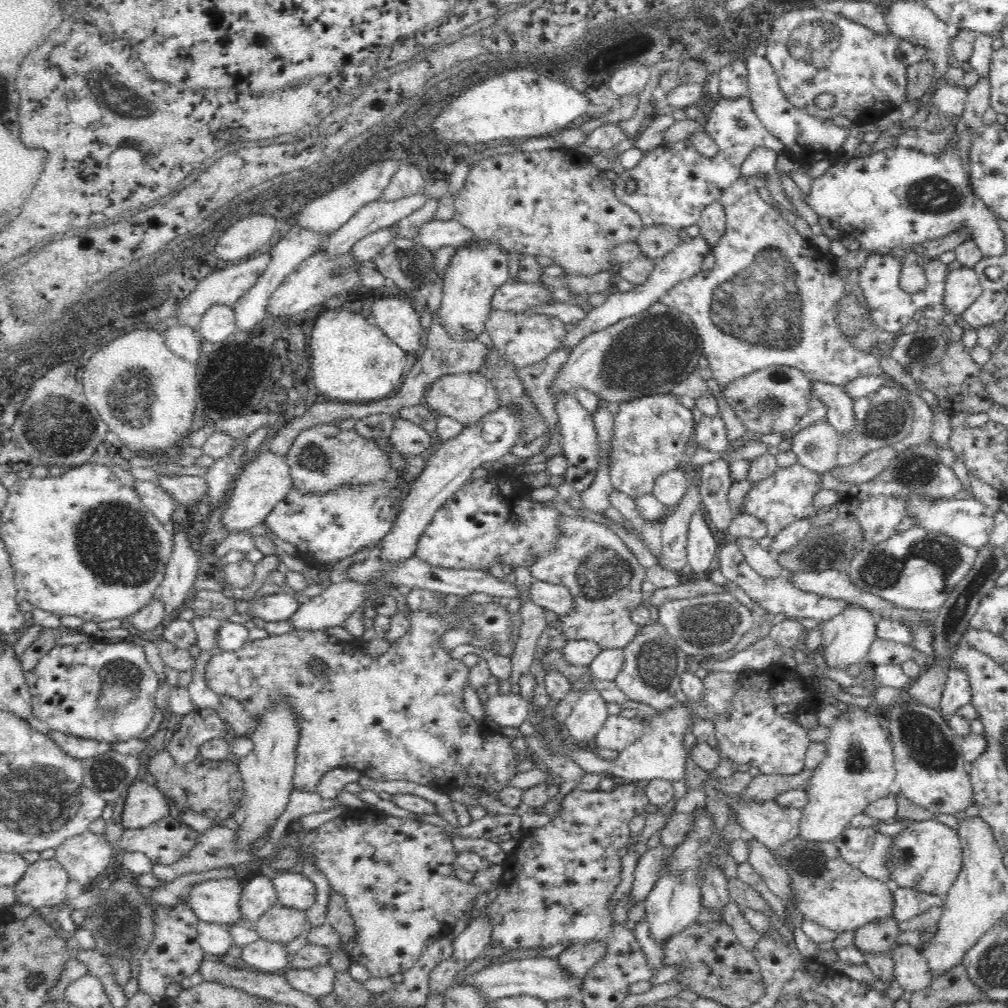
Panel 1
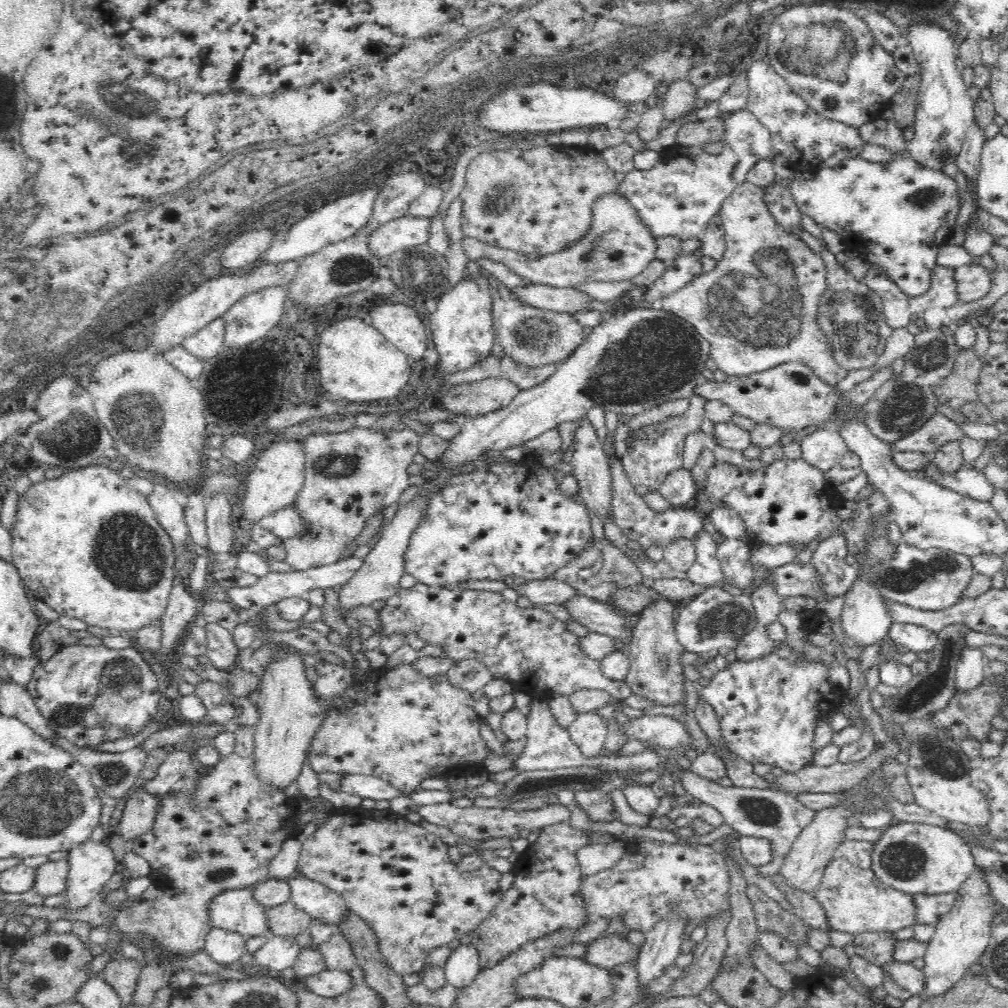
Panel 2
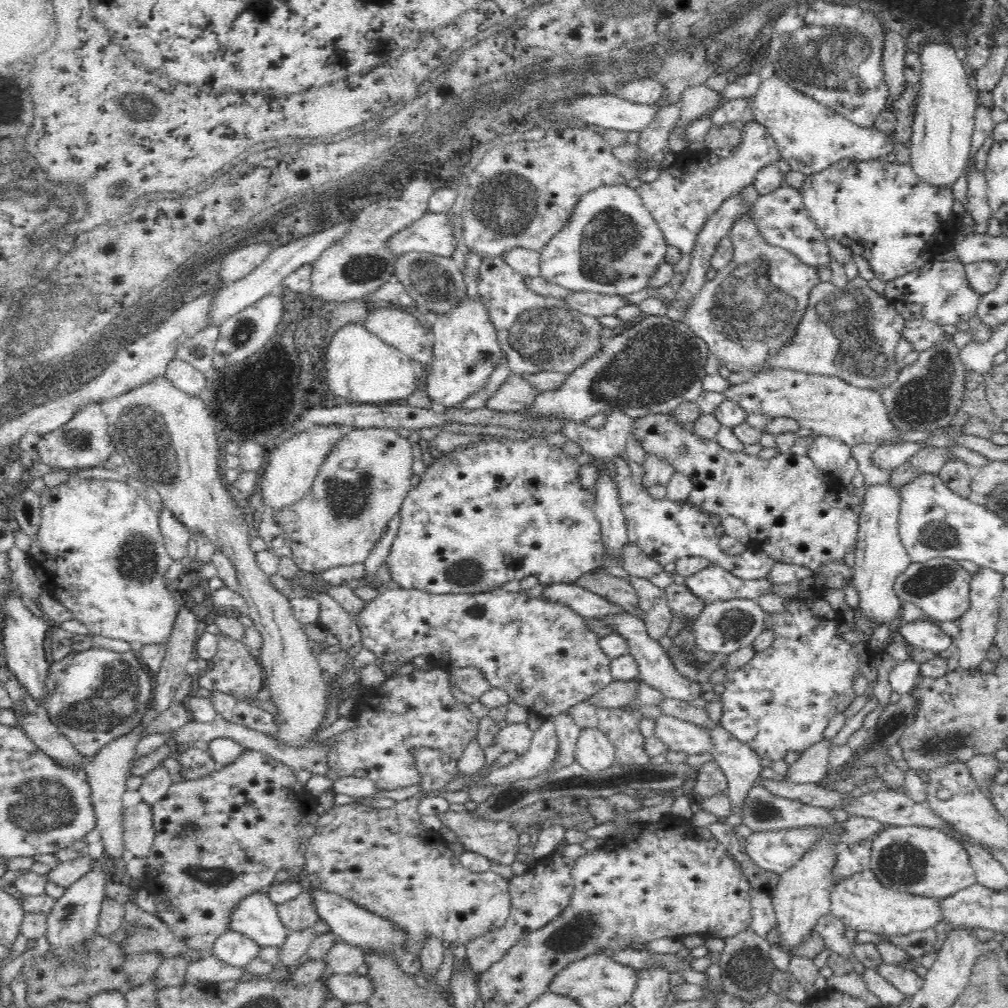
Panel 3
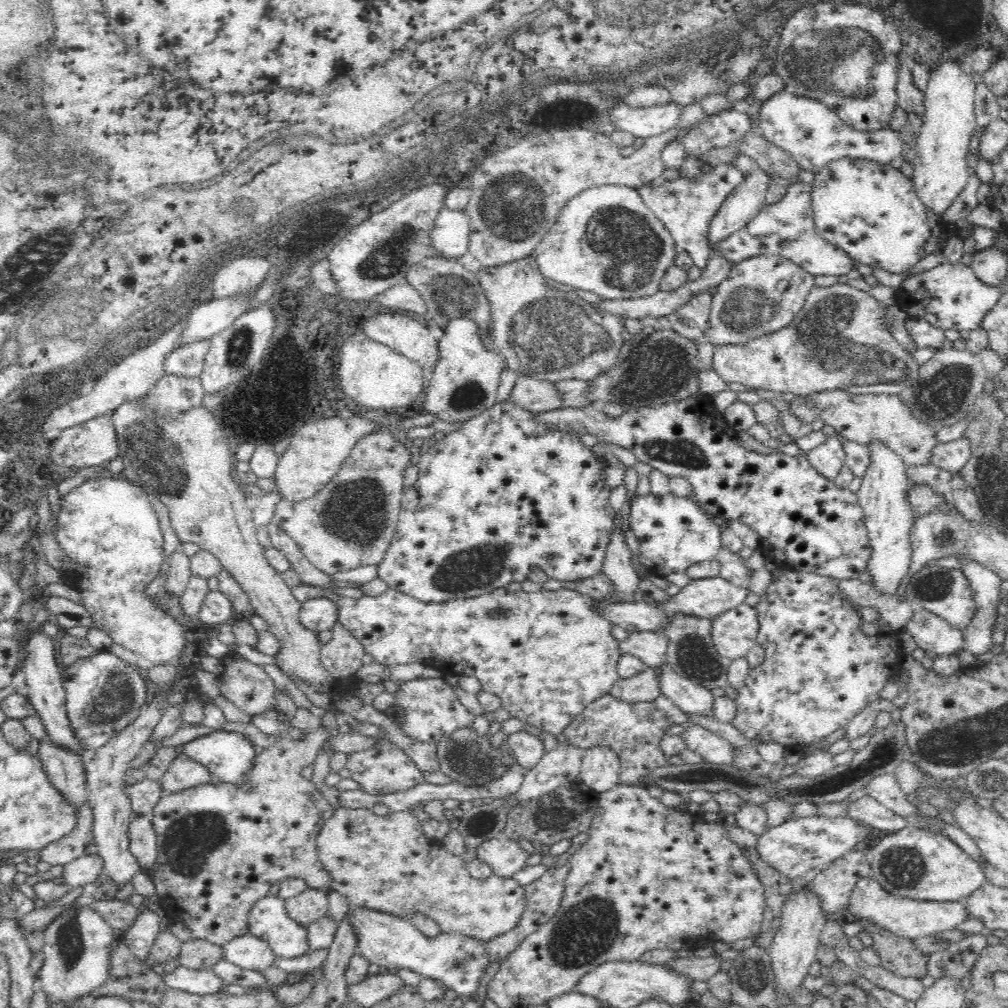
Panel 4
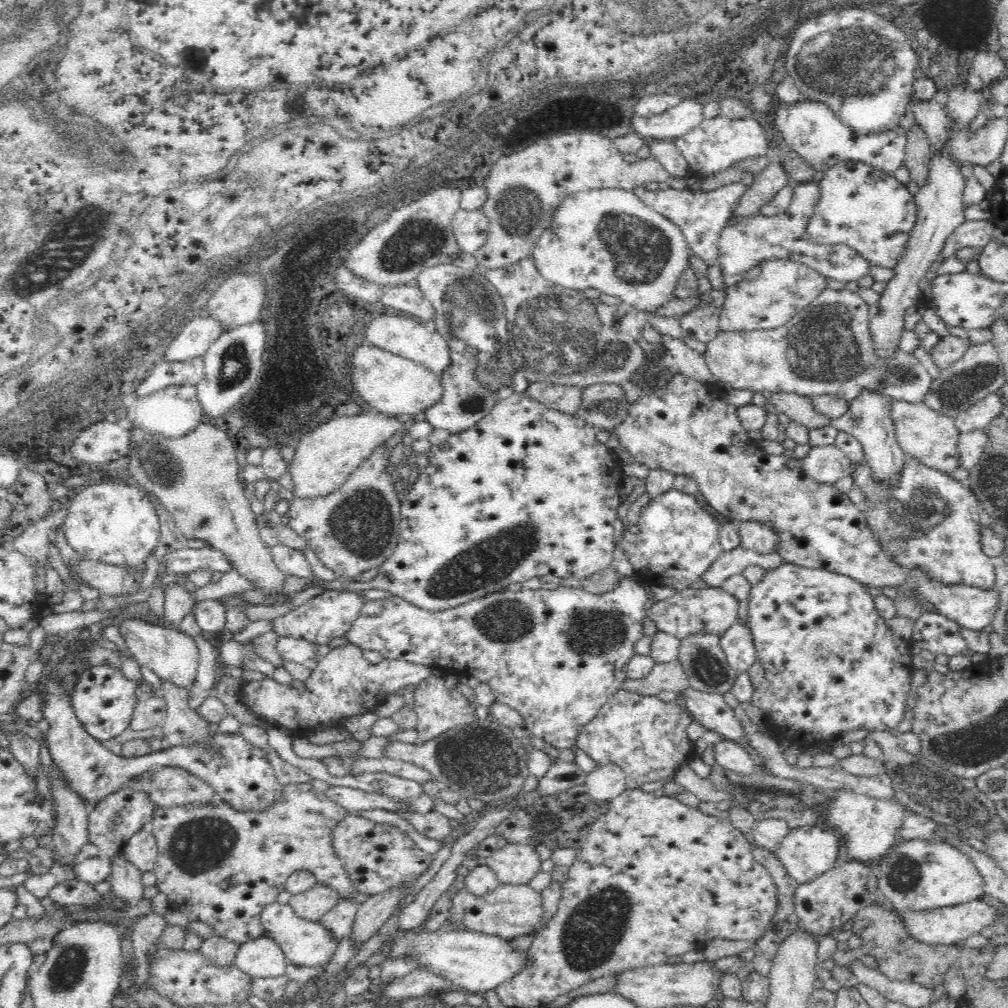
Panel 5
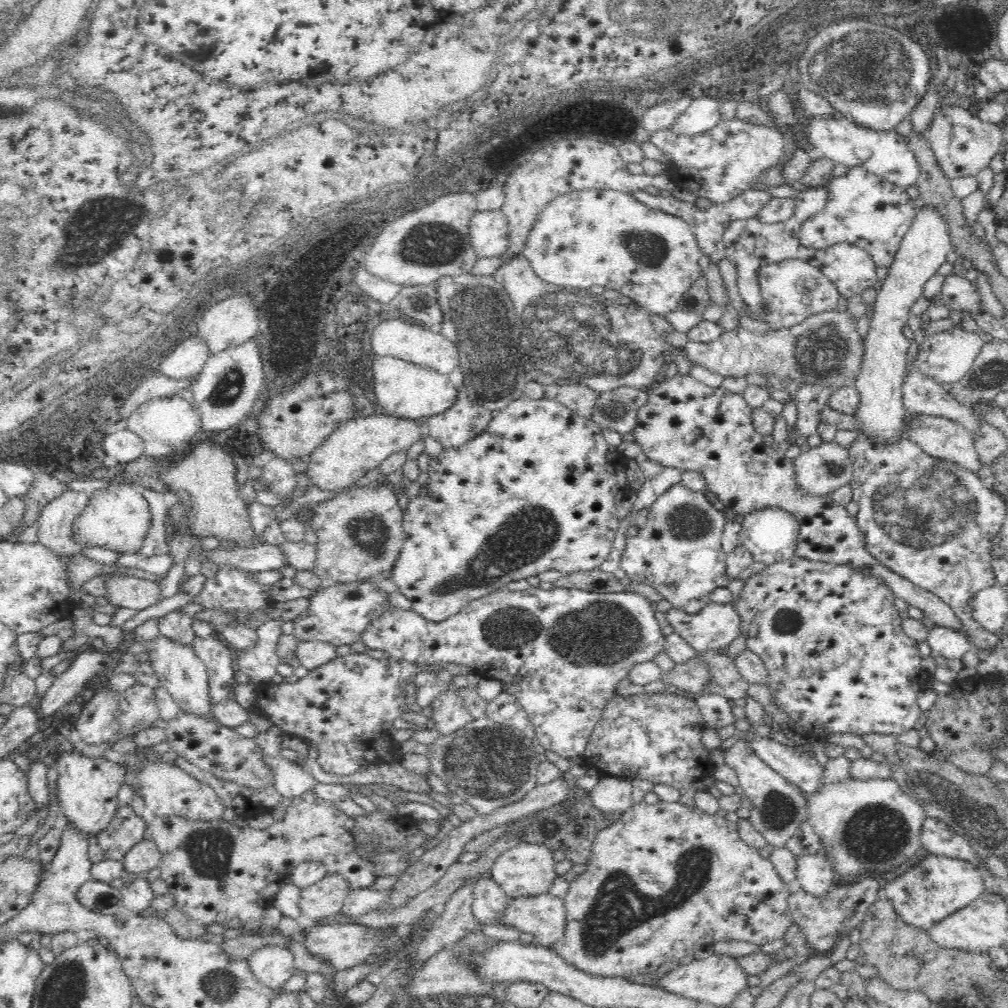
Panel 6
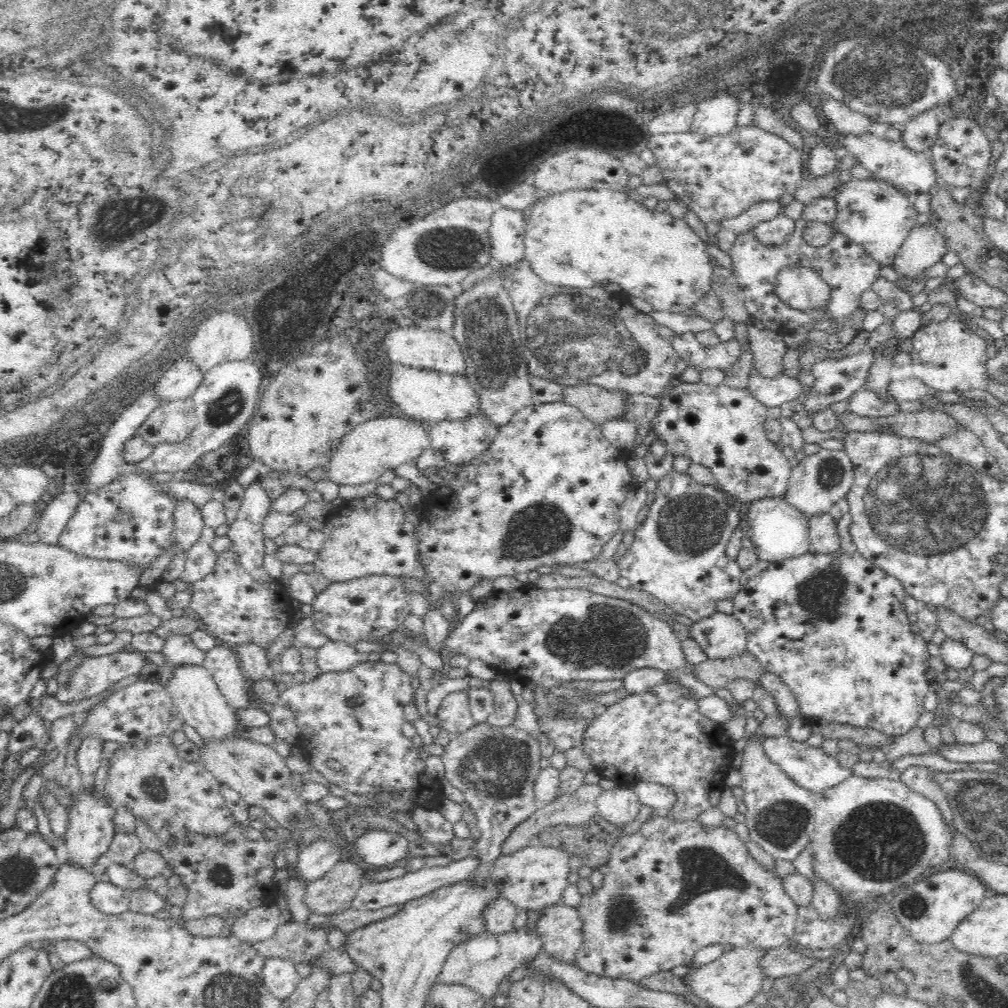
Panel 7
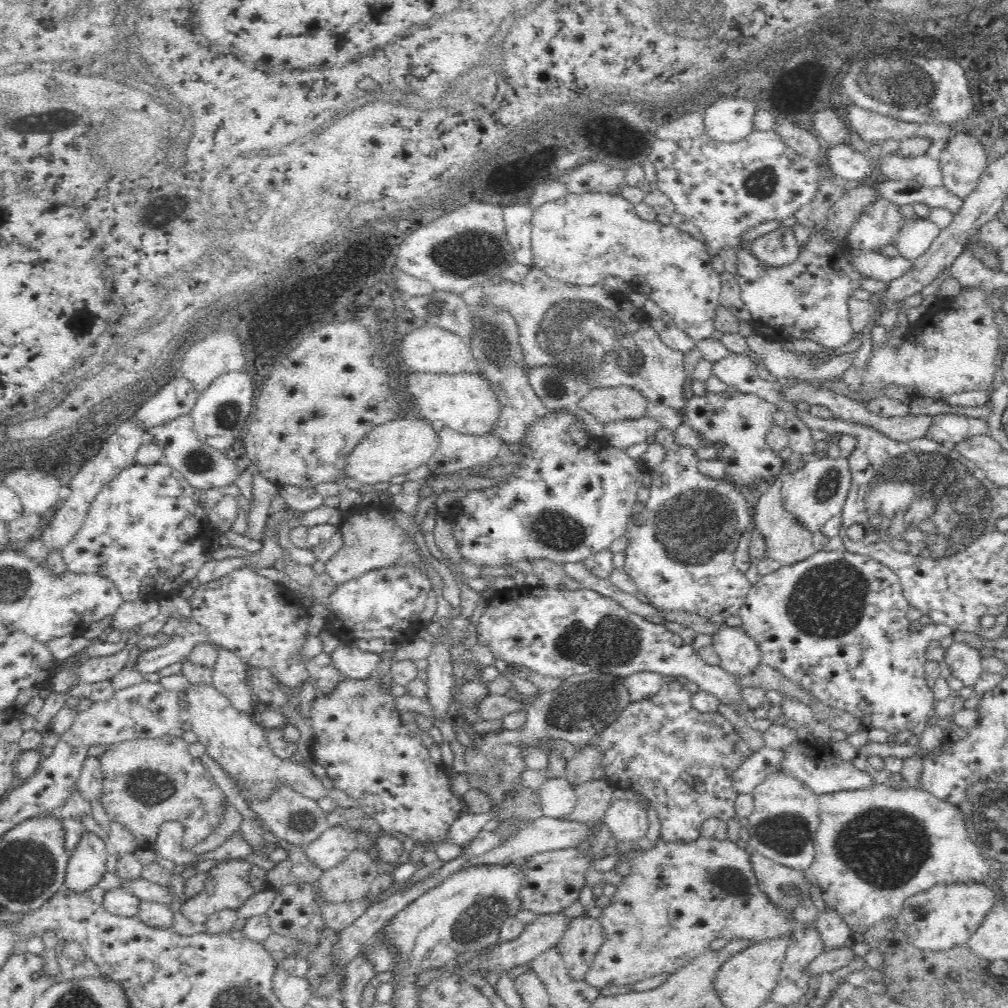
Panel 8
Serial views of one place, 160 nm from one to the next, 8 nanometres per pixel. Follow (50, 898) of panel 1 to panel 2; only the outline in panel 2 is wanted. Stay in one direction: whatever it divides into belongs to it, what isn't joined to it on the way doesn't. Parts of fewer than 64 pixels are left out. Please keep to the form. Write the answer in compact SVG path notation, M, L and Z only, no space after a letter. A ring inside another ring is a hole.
M66 857L42 864L40 868L36 868L36 882L34 882L32 889L43 897L65 892L68 870L70 870L70 863Z

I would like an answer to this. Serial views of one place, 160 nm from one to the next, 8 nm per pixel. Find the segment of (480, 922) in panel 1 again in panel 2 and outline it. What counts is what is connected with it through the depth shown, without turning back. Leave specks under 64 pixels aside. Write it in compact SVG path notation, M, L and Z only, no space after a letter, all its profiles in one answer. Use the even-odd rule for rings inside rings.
M460 944L446 961L444 968L445 982L455 986L458 990L464 991L464 988L468 988L481 971L479 962L478 951L473 944Z

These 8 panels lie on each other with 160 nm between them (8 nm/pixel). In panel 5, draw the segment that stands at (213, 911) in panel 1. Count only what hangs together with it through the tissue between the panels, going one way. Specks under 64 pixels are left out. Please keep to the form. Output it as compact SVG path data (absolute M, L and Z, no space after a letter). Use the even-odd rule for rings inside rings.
M278 902L267 904L262 910L260 921L264 927L264 935L281 946L289 964L326 968L338 949L339 940L334 937L334 933L319 921L309 921L299 917L290 904Z

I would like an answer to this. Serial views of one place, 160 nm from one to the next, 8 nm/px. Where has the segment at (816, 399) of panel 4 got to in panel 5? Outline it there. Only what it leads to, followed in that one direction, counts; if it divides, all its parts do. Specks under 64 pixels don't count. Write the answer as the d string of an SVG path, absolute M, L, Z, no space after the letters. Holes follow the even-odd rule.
M904 400L890 402L890 417L894 419L895 438L905 455L918 459L928 468L952 473L960 469L958 438L961 432L954 423L955 418L930 408L926 403L910 404Z

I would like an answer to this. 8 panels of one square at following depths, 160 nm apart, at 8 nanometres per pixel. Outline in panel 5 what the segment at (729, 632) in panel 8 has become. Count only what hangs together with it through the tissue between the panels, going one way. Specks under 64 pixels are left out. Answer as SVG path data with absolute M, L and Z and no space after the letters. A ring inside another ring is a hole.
M710 586L707 589L676 592L672 597L656 600L656 603L646 610L645 618L651 617L658 630L670 633L681 641L700 632L722 636L734 622L737 622L739 606L740 601L728 594L722 586Z

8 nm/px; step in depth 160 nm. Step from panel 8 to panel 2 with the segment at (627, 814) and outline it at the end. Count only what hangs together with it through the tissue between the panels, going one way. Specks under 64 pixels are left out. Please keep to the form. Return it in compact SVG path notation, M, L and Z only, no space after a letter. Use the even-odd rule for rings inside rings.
M597 712L579 714L572 725L568 725L572 742L578 746L586 759L600 757L609 734L606 720Z

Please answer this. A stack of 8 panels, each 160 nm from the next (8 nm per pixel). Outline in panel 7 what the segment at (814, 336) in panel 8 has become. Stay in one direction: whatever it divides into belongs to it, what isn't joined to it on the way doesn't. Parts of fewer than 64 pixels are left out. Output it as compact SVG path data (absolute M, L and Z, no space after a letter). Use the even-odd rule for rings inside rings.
M823 197L810 205L806 205L802 218L796 222L794 233L784 244L779 246L764 246L754 239L754 230L746 235L741 235L732 249L727 254L732 258L734 276L744 295L745 307L750 317L762 324L762 327L770 331L778 331L782 335L788 335L791 331L810 326L816 322L832 321L838 327L838 332L846 326L851 319L850 314L860 307L861 294L871 288L872 283L880 278L881 266L867 255L862 246L853 244L846 237L838 237L835 241L815 248L806 243L805 231L811 223L823 223L832 225L837 220L837 203L833 197ZM789 267L808 268L825 280L830 287L831 297L824 311L818 309L796 310L784 304L782 299L774 293L776 277L784 269Z

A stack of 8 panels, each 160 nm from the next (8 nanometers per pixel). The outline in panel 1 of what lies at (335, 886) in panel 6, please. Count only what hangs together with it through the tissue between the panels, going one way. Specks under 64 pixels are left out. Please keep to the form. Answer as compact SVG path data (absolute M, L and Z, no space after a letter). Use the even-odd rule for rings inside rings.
M276 904L257 920L256 931L260 939L287 945L308 928L305 911Z

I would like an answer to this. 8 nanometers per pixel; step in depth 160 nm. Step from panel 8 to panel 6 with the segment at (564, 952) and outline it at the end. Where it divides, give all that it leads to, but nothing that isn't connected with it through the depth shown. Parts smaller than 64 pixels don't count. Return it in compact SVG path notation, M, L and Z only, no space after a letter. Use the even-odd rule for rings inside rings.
M546 892L508 898L504 916L496 923L533 934L541 947L554 947L566 932L564 899Z

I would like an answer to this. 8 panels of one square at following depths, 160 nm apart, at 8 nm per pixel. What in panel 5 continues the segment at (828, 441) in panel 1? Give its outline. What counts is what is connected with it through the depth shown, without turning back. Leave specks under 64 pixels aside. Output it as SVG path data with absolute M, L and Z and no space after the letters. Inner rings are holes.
M835 443L813 446L799 461L808 479L822 484L834 484L844 476L851 475L853 470L848 456Z

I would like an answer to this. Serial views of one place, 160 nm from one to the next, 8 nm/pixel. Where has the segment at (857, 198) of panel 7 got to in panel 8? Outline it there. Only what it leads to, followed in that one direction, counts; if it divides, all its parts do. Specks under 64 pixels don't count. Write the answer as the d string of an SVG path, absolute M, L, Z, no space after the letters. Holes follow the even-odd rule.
M879 194L879 198L869 205L854 224L848 238L848 247L869 252L880 252L881 248L894 243L904 228L904 216L898 205L890 203Z

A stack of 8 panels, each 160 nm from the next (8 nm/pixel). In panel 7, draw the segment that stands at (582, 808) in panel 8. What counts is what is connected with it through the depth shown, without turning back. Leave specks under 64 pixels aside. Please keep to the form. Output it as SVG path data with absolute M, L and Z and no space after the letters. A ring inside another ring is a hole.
M584 783L576 792L559 796L553 804L539 809L533 816L524 820L516 829L512 830L512 834L502 844L502 854L509 855L528 846L546 827L559 825L573 826L589 822L593 817L597 816L597 800L602 792L604 792L604 789L600 785Z

